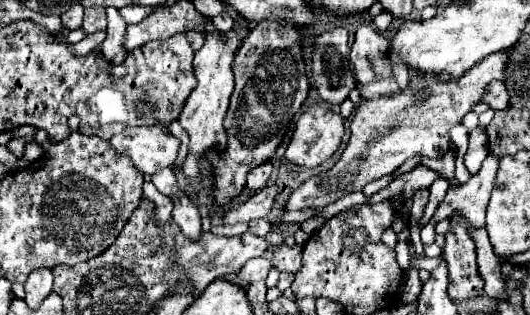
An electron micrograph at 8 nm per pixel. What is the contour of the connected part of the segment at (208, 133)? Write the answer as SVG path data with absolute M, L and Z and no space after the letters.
M237 25L231 31L223 33L223 37L219 35L205 35L205 43L199 51L195 51L195 59L193 59L193 71L197 77L197 87L193 89L193 93L189 95L183 113L179 117L179 123L189 131L189 155L187 161L183 163L183 173L187 179L191 181L199 181L199 159L201 155L205 155L205 151L209 149L225 149L227 145L227 133L223 127L223 119L229 107L229 97L233 93L233 59L235 59L235 51L239 51L245 35L249 33L247 27Z

